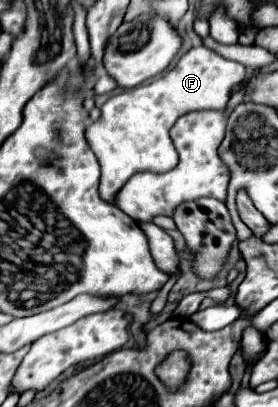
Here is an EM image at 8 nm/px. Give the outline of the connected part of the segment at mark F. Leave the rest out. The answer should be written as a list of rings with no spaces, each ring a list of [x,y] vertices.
[[[196,47],[182,55],[178,65],[162,77],[110,97],[102,107],[102,117],[86,129],[86,139],[102,167],[100,199],[114,205],[116,193],[140,171],[166,173],[174,169],[178,157],[168,131],[176,119],[190,113],[190,109],[224,109],[246,73],[244,65],[228,61],[206,47]]]

